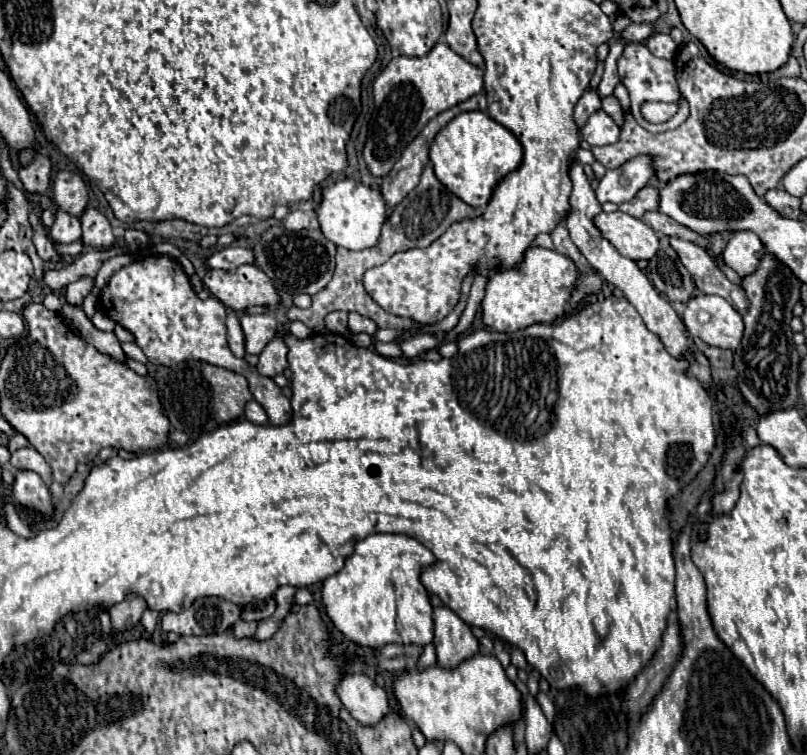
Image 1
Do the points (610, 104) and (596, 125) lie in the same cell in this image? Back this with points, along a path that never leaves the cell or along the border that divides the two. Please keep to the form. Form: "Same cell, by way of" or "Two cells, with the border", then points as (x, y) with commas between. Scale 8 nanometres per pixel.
Two cells, with the border (601, 108), (621, 126)

